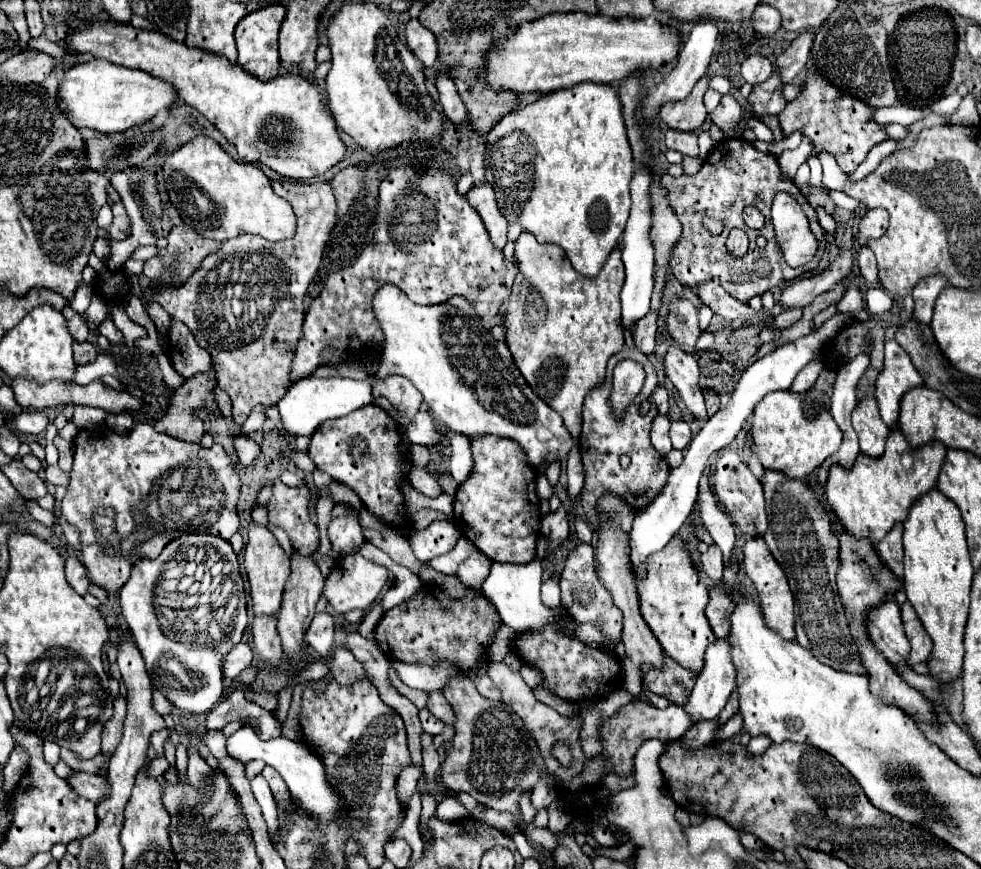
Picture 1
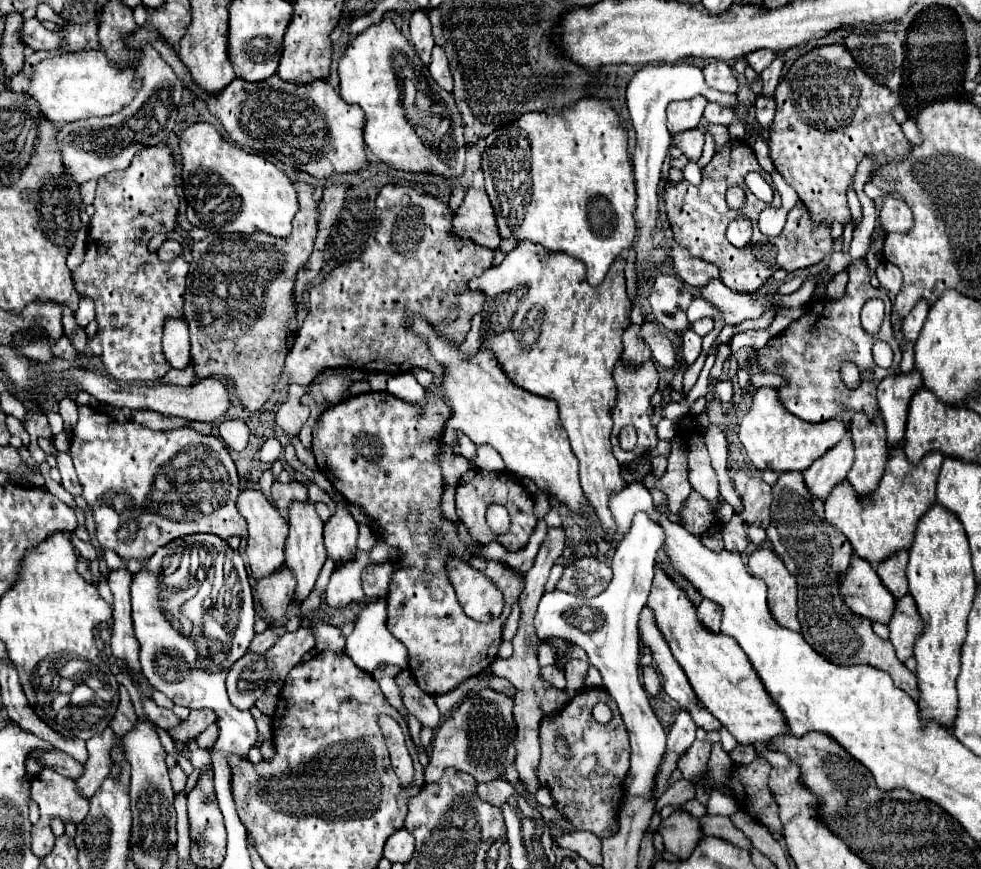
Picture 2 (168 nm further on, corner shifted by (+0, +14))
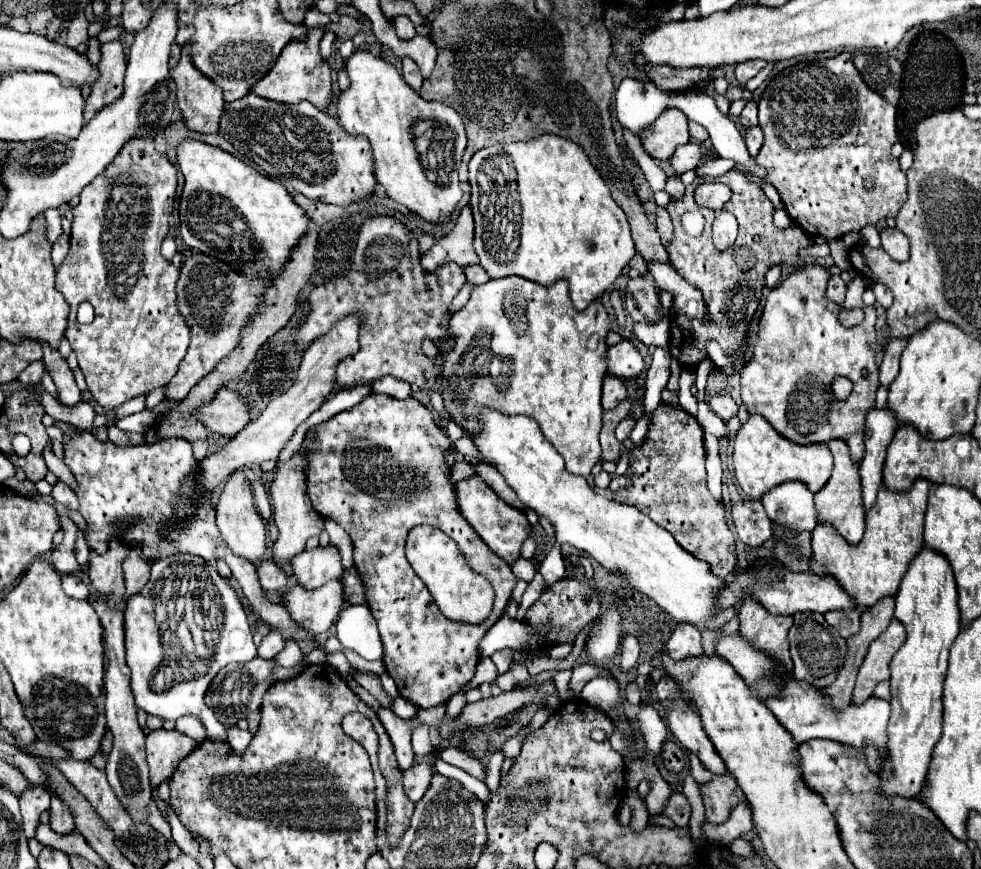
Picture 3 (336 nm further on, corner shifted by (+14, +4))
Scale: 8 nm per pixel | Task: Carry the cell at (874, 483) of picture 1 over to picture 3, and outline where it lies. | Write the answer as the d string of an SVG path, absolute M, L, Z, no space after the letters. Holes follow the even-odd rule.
M916 480L910 492L880 488L876 504L866 512L866 530L860 544L848 544L832 524L818 524L812 532L812 570L830 574L856 600L858 610L866 610L884 596L898 592L898 584L910 560L924 546L924 512L928 500L928 480Z

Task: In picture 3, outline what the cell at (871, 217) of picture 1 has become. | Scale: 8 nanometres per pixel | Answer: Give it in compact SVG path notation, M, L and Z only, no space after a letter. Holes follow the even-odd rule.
M882 228L880 230L880 238L882 238L882 248L898 262L908 258L908 238L898 230L898 228Z

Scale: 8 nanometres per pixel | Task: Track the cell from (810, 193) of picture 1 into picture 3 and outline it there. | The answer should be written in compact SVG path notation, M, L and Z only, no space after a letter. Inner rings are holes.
M842 52L842 54L838 54L834 58L826 58L826 60L798 62L794 66L782 70L780 74L776 74L768 82L764 94L762 94L760 102L758 102L758 120L760 120L760 128L764 130L764 144L762 144L762 148L760 148L758 156L756 156L756 164L764 166L766 176L768 176L768 182L778 190L778 194L780 194L780 198L784 202L786 212L810 236L824 236L826 240L838 240L846 232L862 230L868 224L876 224L880 220L884 220L886 216L896 216L898 210L902 208L902 204L906 200L906 174L902 172L902 168L898 164L898 158L894 158L890 154L892 144L898 140L898 136L896 136L896 108L892 104L888 104L888 100L884 100L880 94L872 92L864 84L864 80L860 78L858 70L852 64L852 54ZM868 178L874 182L872 188L866 188L864 186L864 180L868 180Z

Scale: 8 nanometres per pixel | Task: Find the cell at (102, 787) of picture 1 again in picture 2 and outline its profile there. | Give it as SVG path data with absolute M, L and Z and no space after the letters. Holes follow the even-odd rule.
M34 748L28 752L28 758L34 758L42 768L52 768L58 774L66 776L66 778L78 778L78 774L82 774L84 766L80 762L74 762L74 758L70 758L66 752L58 750L58 748L50 748L50 750L42 750L42 748Z

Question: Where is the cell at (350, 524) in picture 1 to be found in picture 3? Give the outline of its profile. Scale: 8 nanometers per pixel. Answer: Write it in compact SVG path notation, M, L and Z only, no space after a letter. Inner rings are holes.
M332 544L316 546L312 550L300 552L292 560L292 570L300 586L304 588L320 588L328 580L336 580L342 576L342 558L340 550Z

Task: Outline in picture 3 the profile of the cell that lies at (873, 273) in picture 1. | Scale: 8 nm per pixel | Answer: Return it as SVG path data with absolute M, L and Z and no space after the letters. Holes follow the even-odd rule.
M876 282L876 284L872 284L872 292L874 292L874 296L876 296L876 302L882 306L882 308L888 308L890 304L892 304L892 292L884 286L884 284L880 284L880 282Z

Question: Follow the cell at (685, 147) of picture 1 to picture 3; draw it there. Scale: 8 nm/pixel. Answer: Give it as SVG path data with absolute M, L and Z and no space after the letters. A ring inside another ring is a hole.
M688 142L688 144L680 146L680 148L676 148L672 160L668 160L668 162L674 168L674 172L680 176L680 174L684 174L684 172L688 172L692 168L698 168L702 164L702 154L704 152L702 152L702 148L698 144Z

